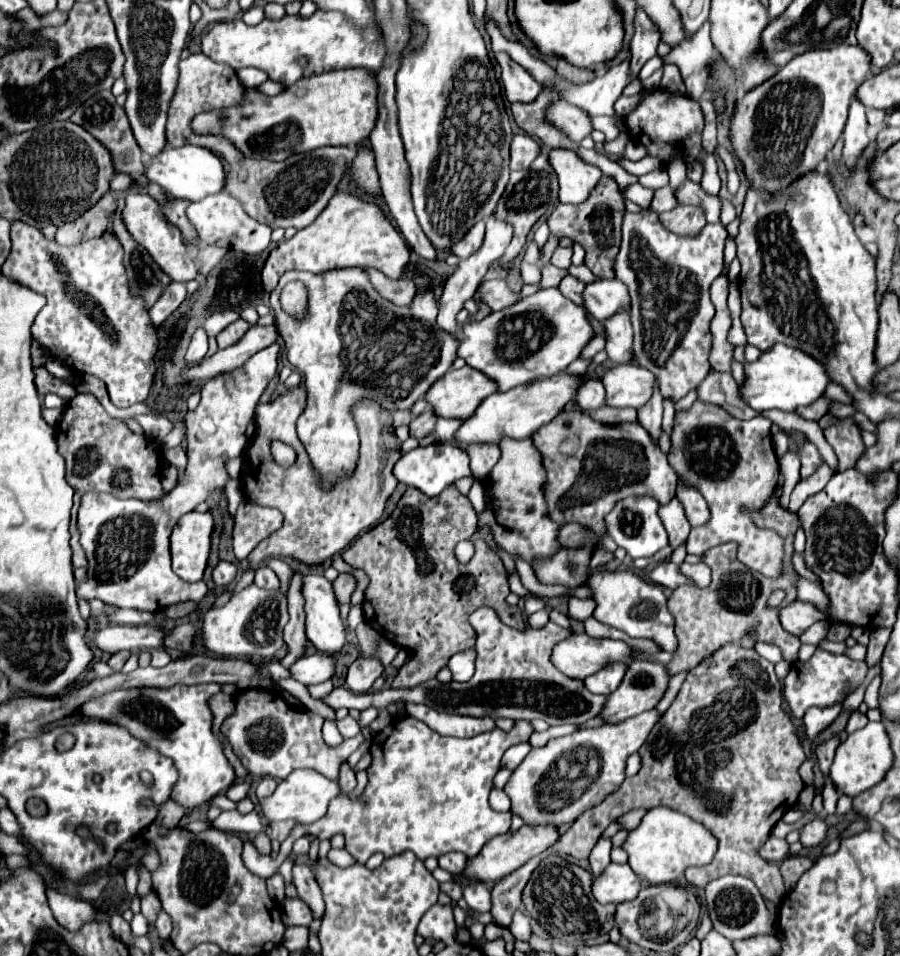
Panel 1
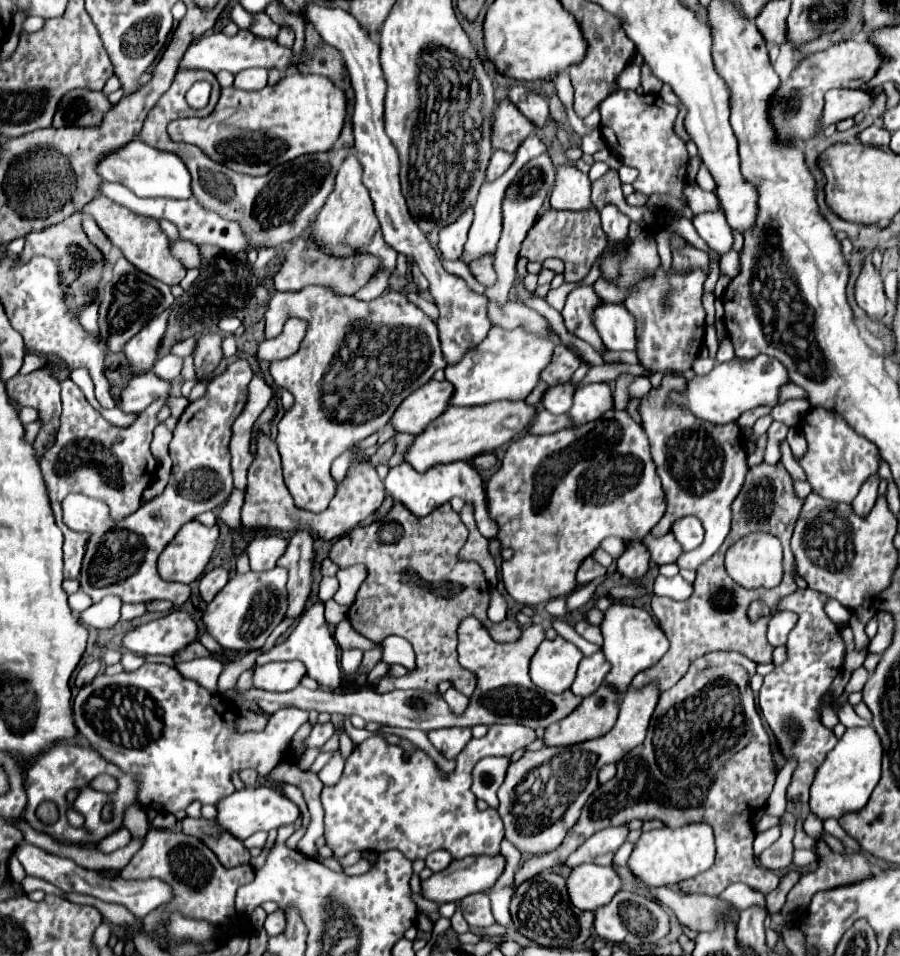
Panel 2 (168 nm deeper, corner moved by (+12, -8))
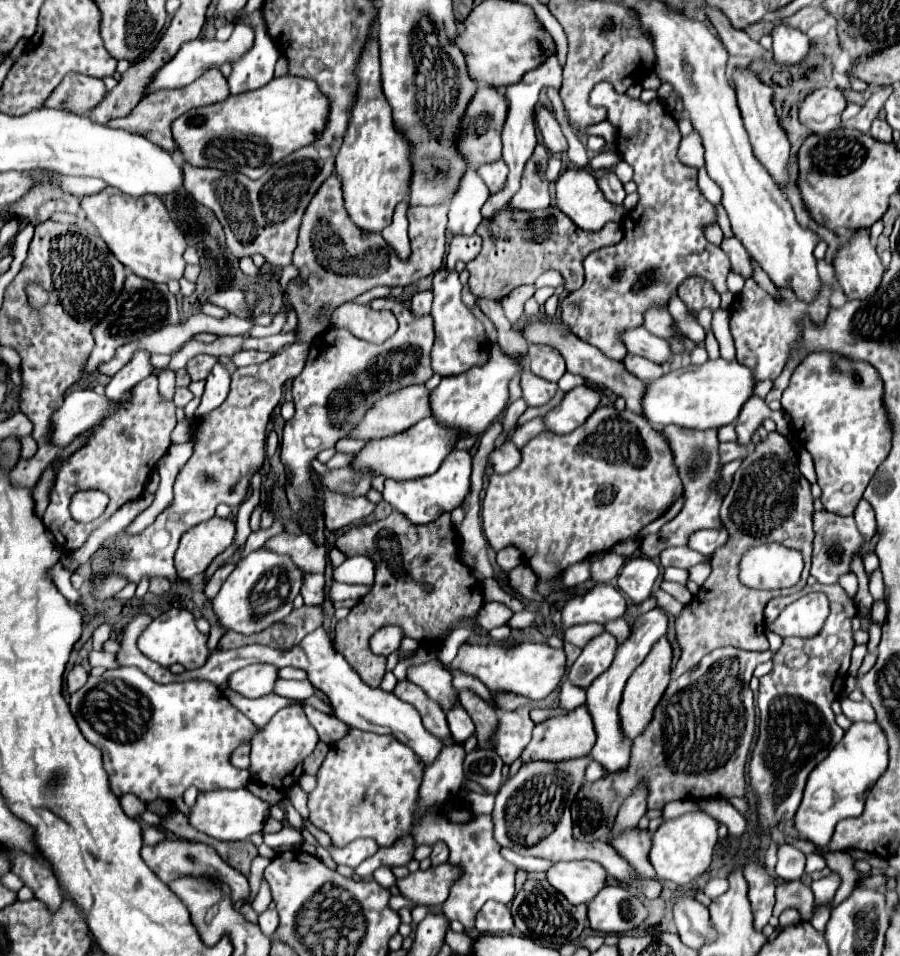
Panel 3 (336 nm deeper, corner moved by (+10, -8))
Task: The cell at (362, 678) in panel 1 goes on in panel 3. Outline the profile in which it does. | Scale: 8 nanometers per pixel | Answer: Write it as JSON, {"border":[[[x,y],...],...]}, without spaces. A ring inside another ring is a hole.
{"border":[[[384,626],[380,628],[372,638],[370,638],[370,648],[374,654],[382,654],[382,656],[388,656],[392,654],[394,650],[400,648],[400,642],[404,638],[404,632],[400,626]]]}

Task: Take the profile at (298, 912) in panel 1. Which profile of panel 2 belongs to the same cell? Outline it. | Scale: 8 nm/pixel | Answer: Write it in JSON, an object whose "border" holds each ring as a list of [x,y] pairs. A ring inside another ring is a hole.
{"border":[[[276,910],[276,912],[272,912],[272,914],[266,916],[264,930],[266,930],[268,938],[282,934],[284,928],[286,928],[286,918],[284,918],[284,912],[282,912],[282,910]]]}

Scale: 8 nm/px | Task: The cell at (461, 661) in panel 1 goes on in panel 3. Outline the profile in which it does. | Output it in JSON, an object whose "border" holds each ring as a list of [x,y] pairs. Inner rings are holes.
{"border":[[[462,706],[450,710],[446,718],[448,718],[448,724],[450,724],[452,736],[454,736],[458,742],[466,742],[466,740],[474,734],[474,724],[472,724],[468,712],[466,712]]]}

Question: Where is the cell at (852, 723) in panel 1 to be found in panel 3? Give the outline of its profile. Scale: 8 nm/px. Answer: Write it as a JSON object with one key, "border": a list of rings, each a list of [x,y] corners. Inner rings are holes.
{"border":[[[842,698],[840,702],[842,702],[842,712],[844,712],[850,720],[854,720],[854,722],[860,722],[860,720],[870,722],[870,720],[874,720],[874,708],[872,708],[866,700],[854,702],[854,700],[850,700],[850,698]]]}

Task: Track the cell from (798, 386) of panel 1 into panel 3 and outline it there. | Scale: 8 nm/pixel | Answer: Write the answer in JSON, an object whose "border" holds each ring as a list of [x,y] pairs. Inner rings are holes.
{"border":[[[722,358],[708,360],[702,366],[688,364],[662,374],[656,380],[646,382],[646,392],[642,400],[642,416],[656,428],[676,424],[682,428],[722,428],[732,424],[740,414],[742,404],[752,396],[752,370],[742,364],[726,362]]]}

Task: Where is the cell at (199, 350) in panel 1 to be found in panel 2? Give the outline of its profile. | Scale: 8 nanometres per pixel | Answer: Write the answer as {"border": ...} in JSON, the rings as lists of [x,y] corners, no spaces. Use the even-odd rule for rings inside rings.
{"border":[[[166,354],[162,360],[158,360],[158,364],[154,366],[154,374],[164,378],[164,380],[176,380],[180,376],[180,370],[182,370],[182,364],[184,364],[184,358],[176,356],[176,354]]]}

